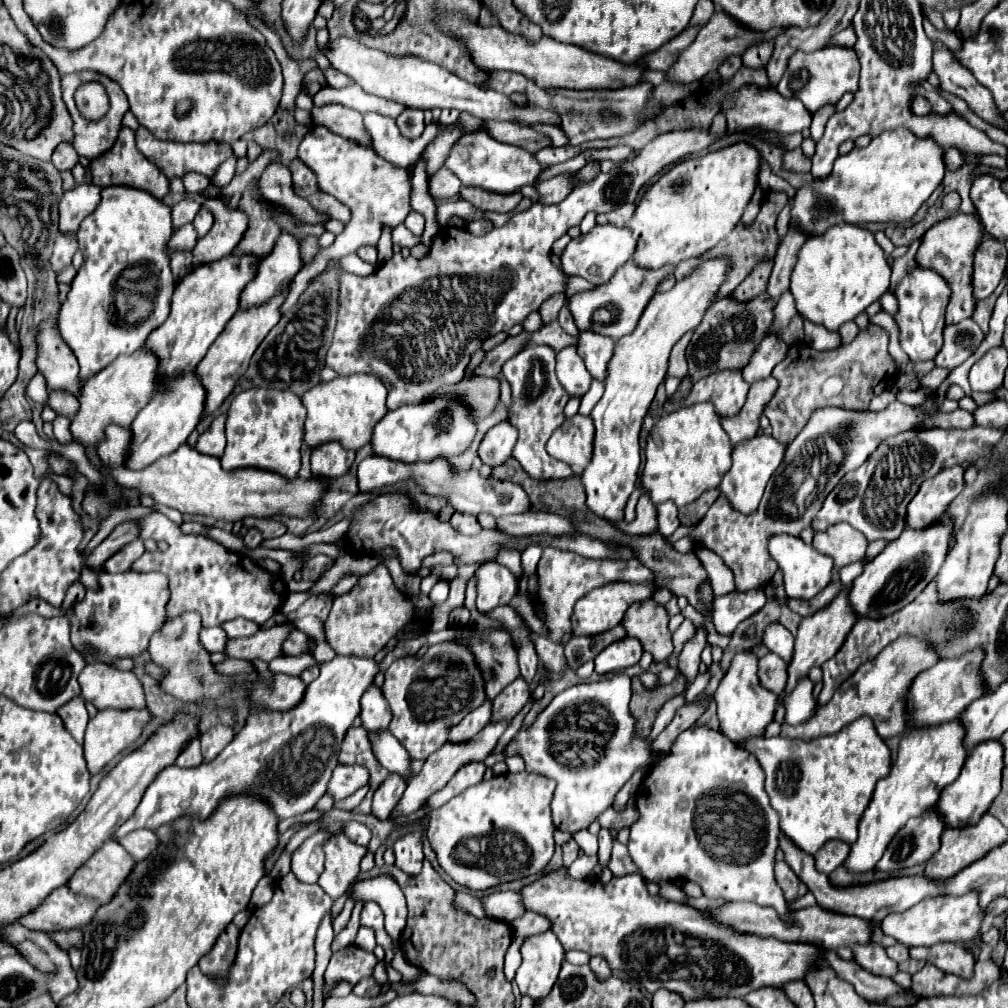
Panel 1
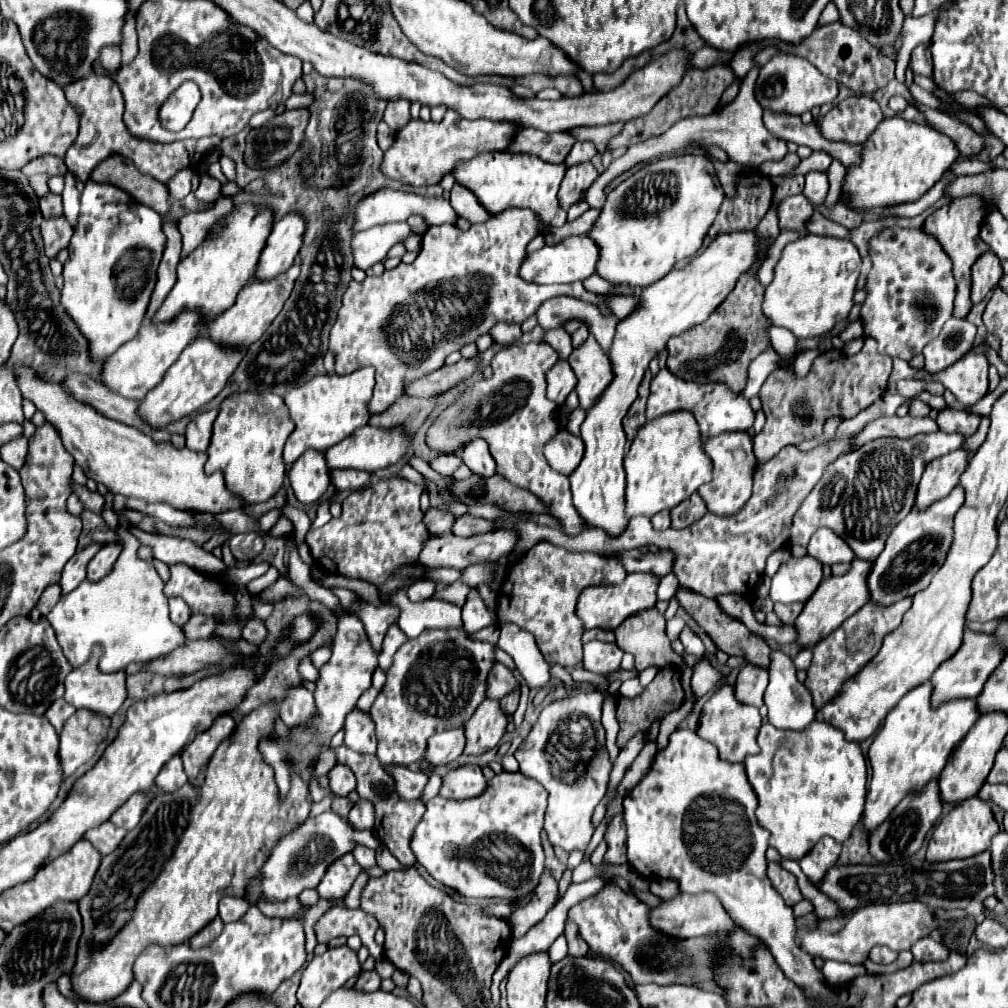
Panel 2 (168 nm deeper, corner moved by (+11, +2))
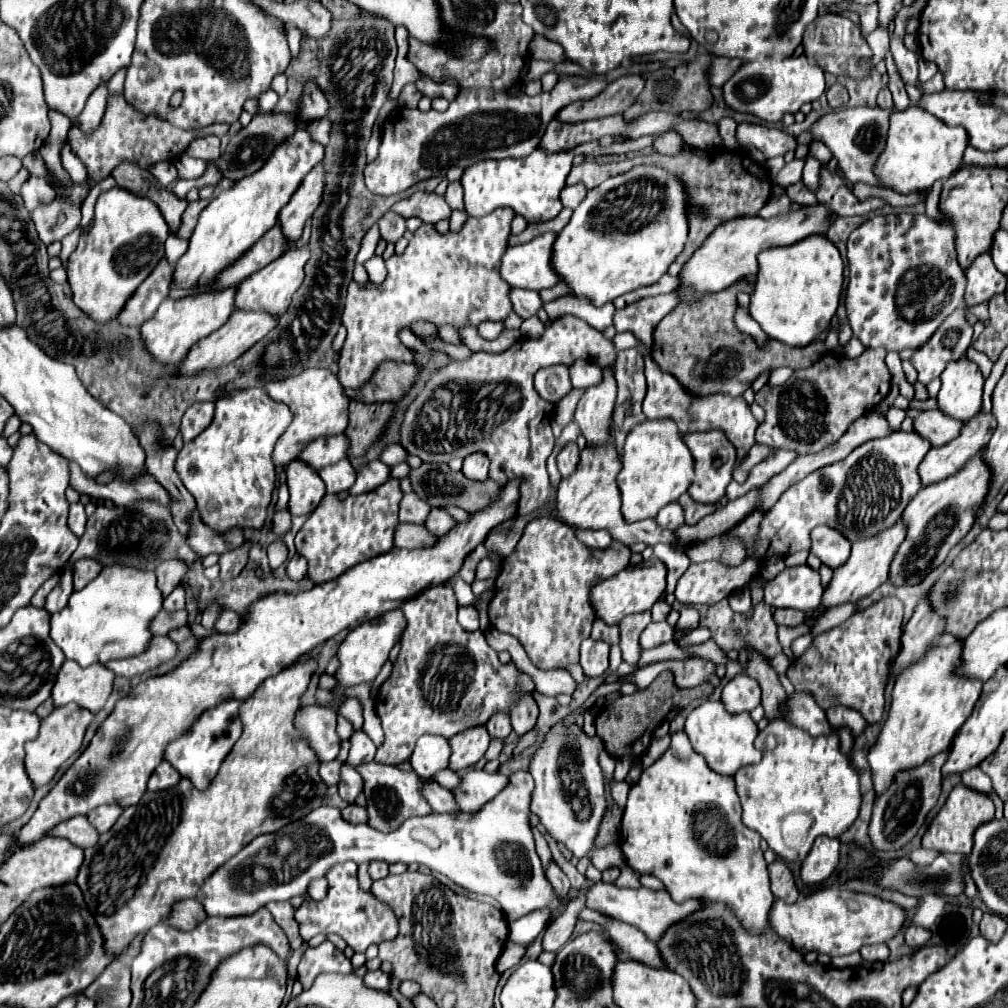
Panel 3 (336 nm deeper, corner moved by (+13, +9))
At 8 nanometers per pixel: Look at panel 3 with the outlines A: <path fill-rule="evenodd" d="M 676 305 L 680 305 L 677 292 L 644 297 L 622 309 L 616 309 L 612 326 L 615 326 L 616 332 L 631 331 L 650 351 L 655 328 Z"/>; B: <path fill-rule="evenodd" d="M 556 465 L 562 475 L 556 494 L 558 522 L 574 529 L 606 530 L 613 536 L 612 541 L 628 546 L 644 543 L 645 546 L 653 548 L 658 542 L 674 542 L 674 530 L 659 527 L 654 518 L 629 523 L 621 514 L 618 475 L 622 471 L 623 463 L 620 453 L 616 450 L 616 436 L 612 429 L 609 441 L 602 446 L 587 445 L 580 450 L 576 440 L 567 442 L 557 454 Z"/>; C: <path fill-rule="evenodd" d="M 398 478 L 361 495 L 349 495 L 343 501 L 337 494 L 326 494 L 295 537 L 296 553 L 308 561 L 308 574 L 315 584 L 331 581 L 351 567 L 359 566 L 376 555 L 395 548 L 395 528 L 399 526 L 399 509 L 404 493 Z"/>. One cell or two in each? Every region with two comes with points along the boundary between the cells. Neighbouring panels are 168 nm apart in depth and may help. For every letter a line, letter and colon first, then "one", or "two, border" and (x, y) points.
A: one
B: two, border (580, 450), (574, 470), (562, 477)
C: one

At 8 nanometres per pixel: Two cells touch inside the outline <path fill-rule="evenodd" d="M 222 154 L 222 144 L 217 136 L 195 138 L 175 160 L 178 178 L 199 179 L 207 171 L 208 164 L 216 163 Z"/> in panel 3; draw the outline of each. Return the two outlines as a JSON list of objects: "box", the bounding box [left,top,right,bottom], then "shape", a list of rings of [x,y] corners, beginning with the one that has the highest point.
[{"box":[185,135,223,163],"shape":[[[213,135],[195,138],[191,141],[189,147],[187,147],[185,154],[189,155],[189,158],[216,163],[217,158],[223,154],[220,138]]]},{"box":[175,152,208,179],"shape":[[[185,152],[175,160],[178,178],[199,179],[207,171],[208,162],[202,159],[189,158]]]}]

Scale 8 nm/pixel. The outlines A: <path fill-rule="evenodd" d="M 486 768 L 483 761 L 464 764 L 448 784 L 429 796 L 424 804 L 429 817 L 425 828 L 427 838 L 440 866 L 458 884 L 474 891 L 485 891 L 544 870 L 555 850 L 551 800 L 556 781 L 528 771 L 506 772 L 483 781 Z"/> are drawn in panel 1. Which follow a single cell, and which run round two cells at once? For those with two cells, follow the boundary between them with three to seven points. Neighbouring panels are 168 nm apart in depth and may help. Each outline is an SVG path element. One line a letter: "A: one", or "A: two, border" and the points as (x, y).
A: two, border (482, 781), (471, 785), (458, 795), (454, 795), (443, 804), (428, 812)

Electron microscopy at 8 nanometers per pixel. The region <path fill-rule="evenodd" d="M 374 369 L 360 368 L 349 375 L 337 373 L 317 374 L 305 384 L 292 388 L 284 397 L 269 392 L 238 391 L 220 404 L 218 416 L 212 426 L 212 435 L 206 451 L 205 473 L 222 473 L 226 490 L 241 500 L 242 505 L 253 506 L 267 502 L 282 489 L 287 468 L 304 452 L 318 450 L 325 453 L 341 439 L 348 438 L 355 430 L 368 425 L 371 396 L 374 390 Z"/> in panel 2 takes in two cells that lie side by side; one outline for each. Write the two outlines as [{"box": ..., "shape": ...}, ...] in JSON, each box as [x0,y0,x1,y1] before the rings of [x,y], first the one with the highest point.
[{"box":[283,367,374,467],"shape":[[[365,367],[349,375],[317,374],[305,384],[287,392],[283,402],[288,408],[295,430],[289,435],[283,449],[285,467],[293,465],[306,451],[318,450],[325,453],[329,447],[341,442],[341,439],[348,438],[355,430],[368,425],[368,404],[371,404],[374,382],[374,369]]]},{"box":[205,391,295,506],"shape":[[[238,391],[233,396],[226,397],[220,404],[218,416],[212,426],[212,435],[206,451],[205,473],[222,473],[226,490],[241,500],[242,505],[253,506],[267,502],[282,489],[287,468],[283,462],[283,449],[289,435],[295,430],[295,425],[289,417],[288,408],[283,397],[269,392],[255,393]]]}]

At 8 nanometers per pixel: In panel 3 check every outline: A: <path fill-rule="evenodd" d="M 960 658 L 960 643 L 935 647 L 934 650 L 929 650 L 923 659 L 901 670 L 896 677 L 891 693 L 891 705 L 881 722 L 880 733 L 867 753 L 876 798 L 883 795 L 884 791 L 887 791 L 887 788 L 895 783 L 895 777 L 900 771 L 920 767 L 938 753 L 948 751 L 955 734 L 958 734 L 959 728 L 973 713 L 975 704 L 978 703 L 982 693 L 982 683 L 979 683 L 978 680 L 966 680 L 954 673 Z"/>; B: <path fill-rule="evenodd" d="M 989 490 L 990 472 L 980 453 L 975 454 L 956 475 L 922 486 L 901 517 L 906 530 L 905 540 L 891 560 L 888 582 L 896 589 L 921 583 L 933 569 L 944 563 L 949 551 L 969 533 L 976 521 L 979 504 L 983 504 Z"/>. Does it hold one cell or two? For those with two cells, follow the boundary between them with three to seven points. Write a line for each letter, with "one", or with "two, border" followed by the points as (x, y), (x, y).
A: one
B: one

